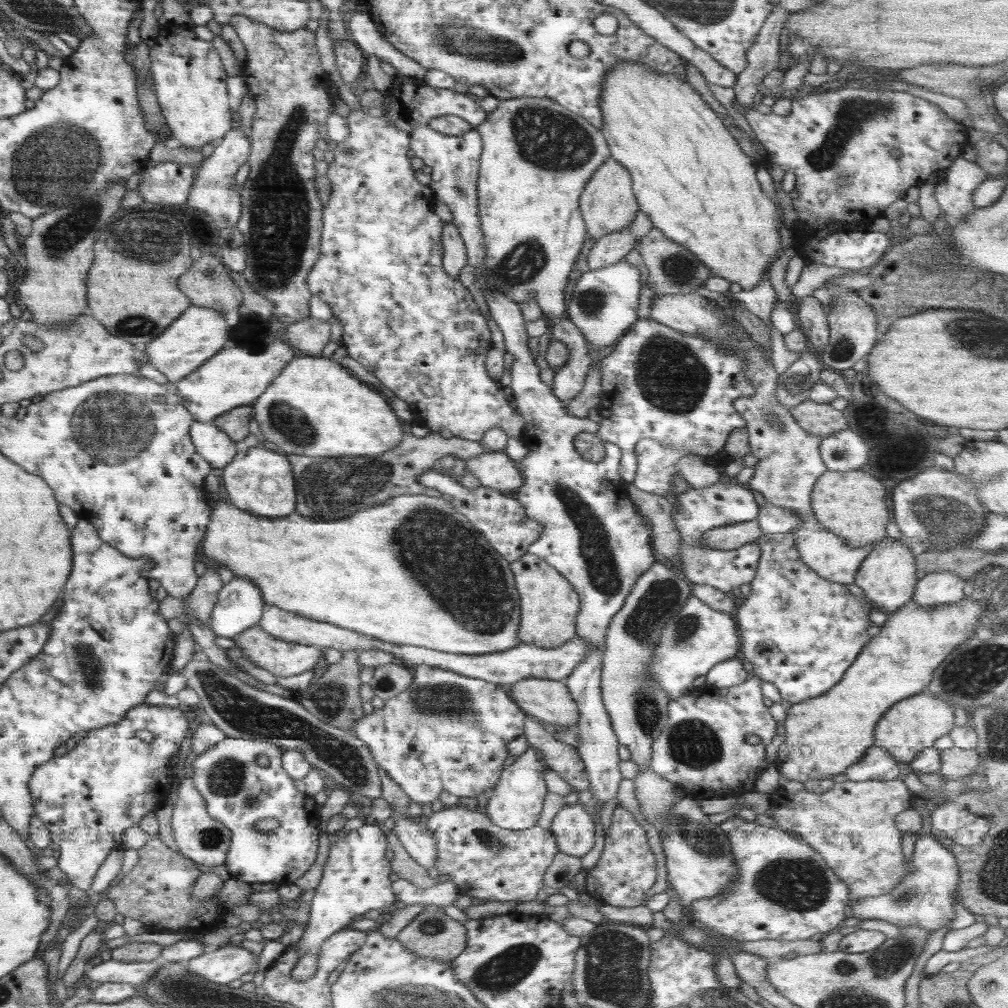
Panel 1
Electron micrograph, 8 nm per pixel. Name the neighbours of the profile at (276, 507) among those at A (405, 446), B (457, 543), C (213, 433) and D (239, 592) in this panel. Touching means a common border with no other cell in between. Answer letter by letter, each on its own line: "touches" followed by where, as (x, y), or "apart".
A: touches (293, 481)
B: touches (244, 509)
C: touches (233, 457)
D: apart

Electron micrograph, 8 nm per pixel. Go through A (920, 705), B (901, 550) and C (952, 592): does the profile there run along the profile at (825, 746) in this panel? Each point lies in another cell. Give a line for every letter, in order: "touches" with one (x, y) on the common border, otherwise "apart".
A: touches (889, 708)
B: touches (900, 606)
C: touches (937, 605)

